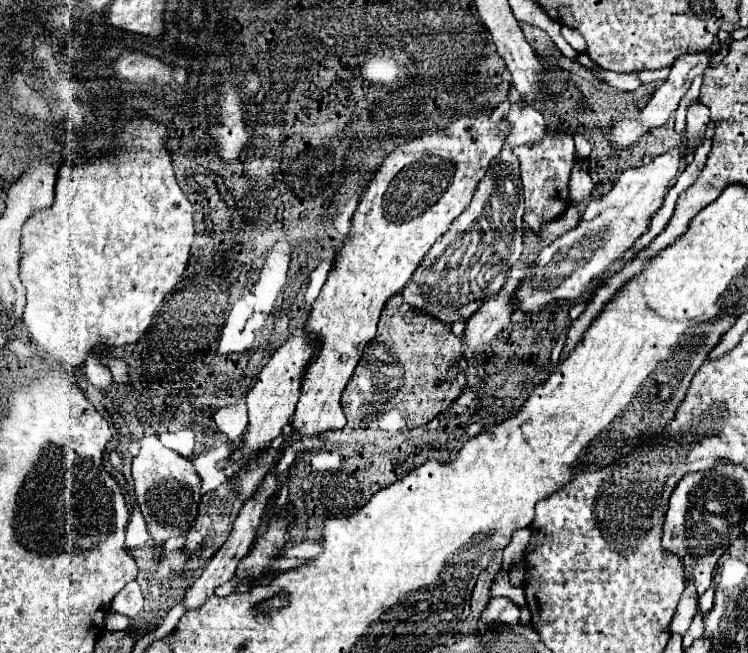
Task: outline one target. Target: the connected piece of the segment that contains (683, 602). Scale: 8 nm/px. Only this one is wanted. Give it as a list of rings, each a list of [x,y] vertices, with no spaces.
[[[688,585],[680,597],[676,613],[670,623],[671,633],[683,635],[698,611],[698,597],[694,595],[694,585]]]

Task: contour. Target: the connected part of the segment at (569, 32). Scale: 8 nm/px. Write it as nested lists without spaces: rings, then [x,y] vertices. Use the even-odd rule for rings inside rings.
[[[562,25],[562,37],[578,51],[578,53],[582,53],[582,55],[588,55],[588,49],[586,49],[586,41],[584,41],[584,37],[576,31],[576,29],[572,29],[572,27],[568,27],[568,25]]]

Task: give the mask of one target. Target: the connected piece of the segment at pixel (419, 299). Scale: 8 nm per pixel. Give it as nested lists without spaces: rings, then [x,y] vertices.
[[[512,105],[510,111],[506,113],[506,119],[510,123],[514,123],[510,135],[504,141],[500,155],[494,157],[490,161],[490,167],[486,171],[486,175],[482,177],[472,203],[468,205],[468,209],[450,225],[450,229],[438,239],[438,243],[432,245],[432,249],[426,253],[424,261],[418,267],[418,275],[416,281],[410,281],[406,285],[406,295],[410,297],[410,305],[418,311],[426,311],[438,319],[442,319],[444,323],[454,323],[458,319],[470,317],[474,315],[474,311],[478,311],[478,307],[484,303],[484,299],[490,299],[490,295],[498,293],[498,287],[502,287],[502,283],[506,281],[506,275],[510,271],[510,265],[514,265],[514,253],[522,251],[522,215],[524,215],[524,199],[522,199],[522,181],[520,181],[520,161],[514,155],[514,147],[518,145],[528,145],[528,143],[538,143],[544,133],[546,133],[546,123],[542,121],[540,111],[536,111],[534,107],[526,105],[524,109],[518,109],[518,105]]]

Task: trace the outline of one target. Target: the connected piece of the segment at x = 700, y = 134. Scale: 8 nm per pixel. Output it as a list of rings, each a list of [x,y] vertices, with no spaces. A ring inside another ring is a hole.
[[[692,103],[688,107],[688,139],[704,139],[704,131],[706,131],[706,123],[708,123],[708,107],[704,107],[702,103]]]

